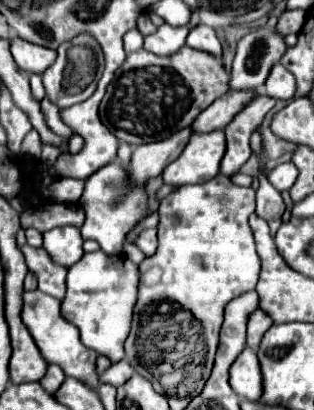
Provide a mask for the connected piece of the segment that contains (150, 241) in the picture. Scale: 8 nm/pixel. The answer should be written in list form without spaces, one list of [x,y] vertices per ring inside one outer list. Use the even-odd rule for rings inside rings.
[[[146,229],[140,233],[136,245],[146,253],[146,255],[154,255],[154,251],[158,249],[158,243],[156,243],[156,229]]]

